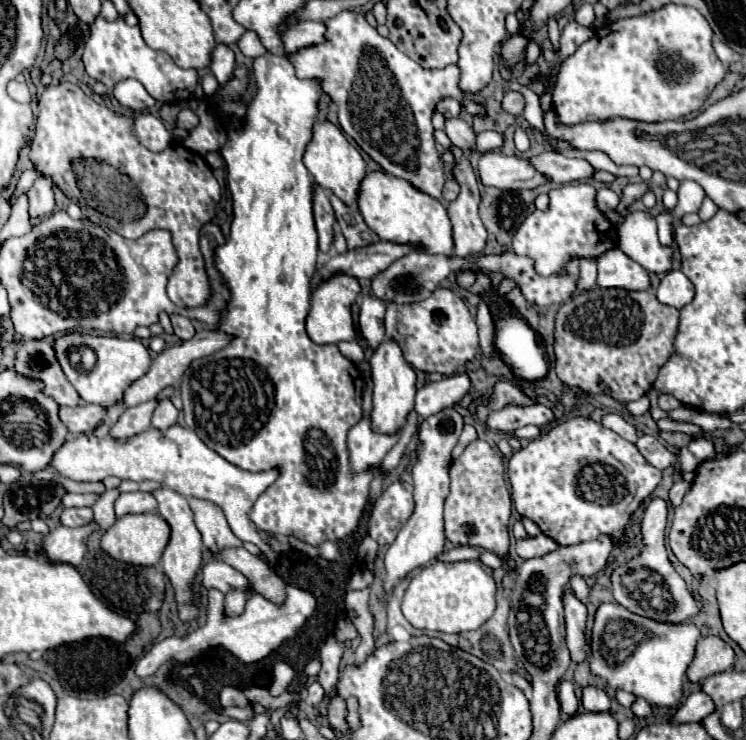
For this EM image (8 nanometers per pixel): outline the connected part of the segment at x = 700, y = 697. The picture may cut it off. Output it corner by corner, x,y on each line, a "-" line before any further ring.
694,691
688,695
688,699
678,707
676,715
672,717
674,723
700,723
710,713
716,711
716,705
710,695
704,691

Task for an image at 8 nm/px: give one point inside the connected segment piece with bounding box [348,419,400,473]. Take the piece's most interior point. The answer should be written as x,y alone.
367,449

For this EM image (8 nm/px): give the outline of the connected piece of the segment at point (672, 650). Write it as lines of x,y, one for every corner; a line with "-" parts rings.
604,603
598,607
592,627
592,675
604,679
612,689
622,689
644,697
652,707
670,709
682,697
684,671
694,659
694,649
700,639
700,631
694,623
672,627
670,623
656,623
630,611
624,611
618,603

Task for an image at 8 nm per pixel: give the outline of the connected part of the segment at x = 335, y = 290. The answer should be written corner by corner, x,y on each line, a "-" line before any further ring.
334,275
332,279
328,279
328,283
320,283
320,287
316,287
316,291
312,293
312,301
310,301
310,313
306,319
306,331
308,337
314,343
320,345
334,345
340,341
354,341
356,331
354,331
354,321
352,321
352,303
356,301
360,293
360,285
356,279
348,279
348,275

